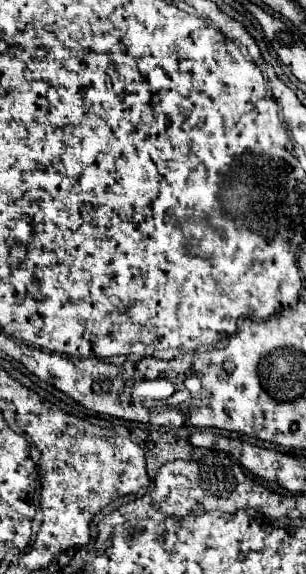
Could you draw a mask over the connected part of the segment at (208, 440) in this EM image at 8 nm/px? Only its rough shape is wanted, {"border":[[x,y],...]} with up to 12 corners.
{"border":[[191,434],[193,446],[213,448],[213,434]]}

